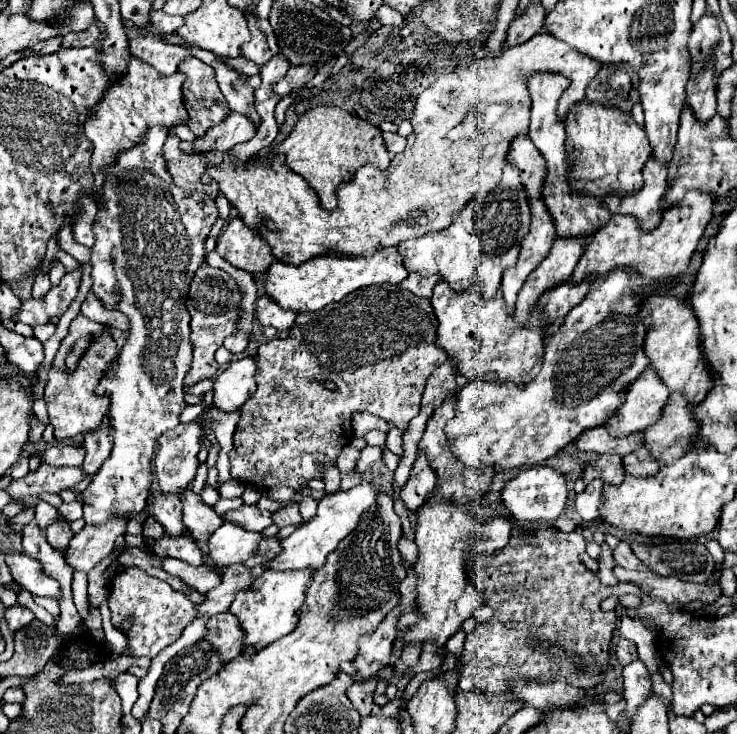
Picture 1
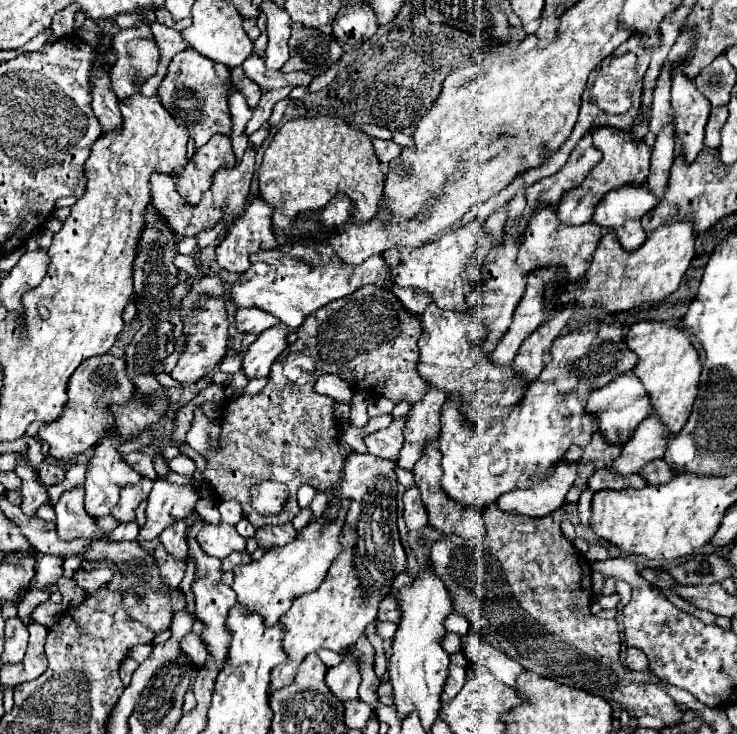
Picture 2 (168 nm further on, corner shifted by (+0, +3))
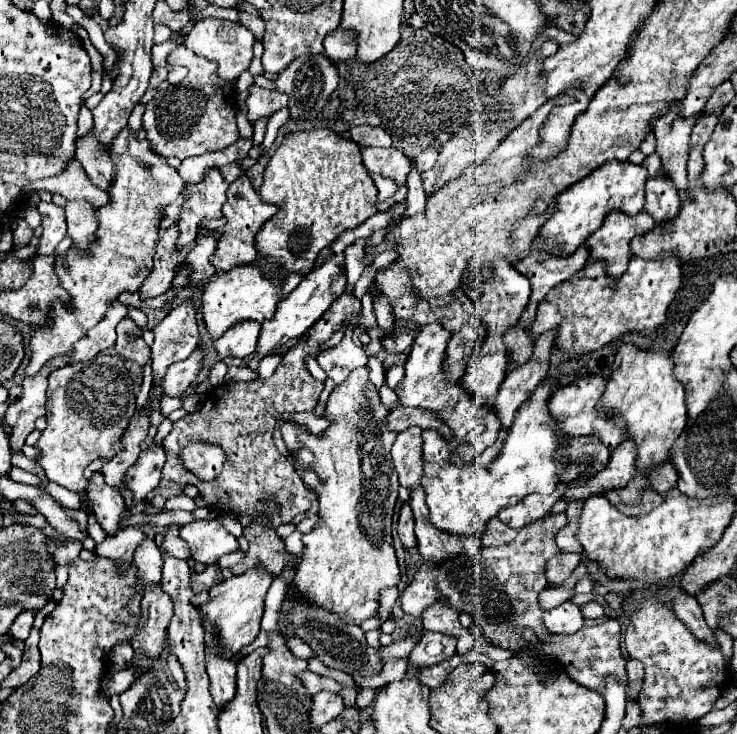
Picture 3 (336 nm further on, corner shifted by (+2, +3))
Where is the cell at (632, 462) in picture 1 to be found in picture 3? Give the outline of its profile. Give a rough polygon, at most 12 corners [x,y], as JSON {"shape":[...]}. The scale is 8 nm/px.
{"shape":[[670,461],[650,469],[648,482],[663,497],[676,487],[678,473]]}

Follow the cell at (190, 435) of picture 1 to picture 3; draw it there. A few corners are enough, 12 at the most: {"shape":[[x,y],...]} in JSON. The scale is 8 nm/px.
{"shape":[[132,525],[96,545],[100,557],[122,567],[132,561],[136,547],[146,539],[144,527]]}

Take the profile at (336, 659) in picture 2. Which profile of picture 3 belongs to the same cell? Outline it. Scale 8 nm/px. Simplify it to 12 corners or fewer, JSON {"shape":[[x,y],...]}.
{"shape":[[297,637],[286,640],[286,646],[301,659],[315,657],[315,653]]}

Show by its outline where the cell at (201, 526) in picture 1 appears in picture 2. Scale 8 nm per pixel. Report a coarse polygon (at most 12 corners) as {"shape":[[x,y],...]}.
{"shape":[[202,519],[188,535],[198,581],[192,585],[200,639],[214,665],[230,647],[226,619],[236,595],[220,583],[220,561],[196,545]]}

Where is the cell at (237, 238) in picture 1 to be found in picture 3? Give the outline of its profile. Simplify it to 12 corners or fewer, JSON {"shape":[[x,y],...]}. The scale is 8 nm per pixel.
{"shape":[[246,173],[230,183],[226,225],[210,263],[218,271],[258,259],[256,233],[278,213]]}

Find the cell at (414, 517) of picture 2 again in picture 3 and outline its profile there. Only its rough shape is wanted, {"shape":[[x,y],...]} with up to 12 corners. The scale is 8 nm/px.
{"shape":[[402,505],[398,535],[404,547],[416,547],[414,513]]}

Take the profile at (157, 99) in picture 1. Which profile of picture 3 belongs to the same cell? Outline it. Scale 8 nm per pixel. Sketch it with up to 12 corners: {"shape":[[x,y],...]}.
{"shape":[[146,129],[114,137],[110,201],[90,249],[56,257],[24,377],[136,293],[164,207],[184,189]]}

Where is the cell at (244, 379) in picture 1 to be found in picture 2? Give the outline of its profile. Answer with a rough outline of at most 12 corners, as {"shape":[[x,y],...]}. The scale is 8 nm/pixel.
{"shape":[[278,323],[258,335],[242,361],[248,379],[268,377],[288,347],[290,329]]}

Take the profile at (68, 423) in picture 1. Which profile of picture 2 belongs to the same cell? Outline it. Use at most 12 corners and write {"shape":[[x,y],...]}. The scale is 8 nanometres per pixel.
{"shape":[[82,361],[60,417],[40,427],[58,463],[114,429],[132,399],[126,361]]}

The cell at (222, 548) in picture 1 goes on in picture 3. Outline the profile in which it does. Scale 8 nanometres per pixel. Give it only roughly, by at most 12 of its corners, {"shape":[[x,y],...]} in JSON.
{"shape":[[216,519],[180,527],[198,563],[238,551],[238,541]]}

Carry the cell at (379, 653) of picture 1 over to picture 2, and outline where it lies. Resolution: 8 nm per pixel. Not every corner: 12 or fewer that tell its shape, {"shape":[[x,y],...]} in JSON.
{"shape":[[360,665],[328,669],[326,685],[342,703],[358,699]]}

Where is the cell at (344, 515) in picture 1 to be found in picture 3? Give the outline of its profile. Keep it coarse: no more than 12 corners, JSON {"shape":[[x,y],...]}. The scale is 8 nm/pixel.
{"shape":[[262,567],[222,579],[200,611],[228,657],[250,645],[274,579]]}

